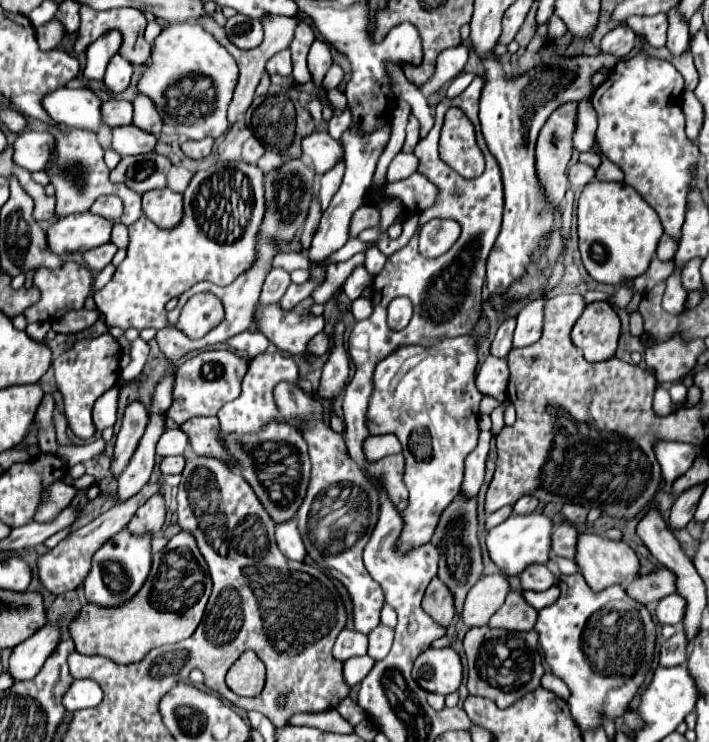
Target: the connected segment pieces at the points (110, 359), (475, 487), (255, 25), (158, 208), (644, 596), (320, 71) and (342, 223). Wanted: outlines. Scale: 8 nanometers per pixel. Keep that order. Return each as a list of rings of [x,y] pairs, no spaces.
[[[108,333],[94,339],[78,339],[70,349],[54,359],[52,367],[56,373],[58,391],[62,393],[64,413],[70,429],[80,439],[94,437],[96,427],[92,423],[92,405],[104,391],[114,387],[120,377],[120,343]]]
[[[482,431],[478,437],[476,449],[466,457],[466,471],[464,471],[464,483],[462,483],[462,493],[466,497],[472,497],[480,491],[480,485],[484,481],[484,463],[488,457],[488,447],[490,447],[490,431]]]
[[[234,15],[224,25],[228,39],[240,49],[254,49],[262,43],[262,23],[244,15]]]
[[[168,187],[154,189],[142,195],[142,211],[160,229],[174,229],[184,215],[182,195],[170,191]]]
[[[658,569],[652,575],[636,577],[626,585],[626,593],[642,605],[660,601],[662,597],[676,593],[676,575],[670,569]]]
[[[316,39],[310,47],[310,53],[308,53],[308,69],[316,81],[316,85],[322,83],[326,71],[332,67],[332,55],[330,55],[330,49],[324,41]]]
[[[384,127],[384,129],[378,129],[376,133],[368,135],[368,137],[358,137],[354,129],[348,129],[342,133],[340,141],[344,145],[344,165],[346,165],[346,173],[344,173],[344,181],[342,181],[342,187],[338,189],[338,193],[334,195],[330,207],[324,211],[322,215],[322,221],[320,221],[320,227],[312,239],[312,245],[308,249],[308,259],[310,259],[310,279],[304,283],[304,285],[290,285],[286,295],[280,299],[280,305],[282,309],[290,309],[292,305],[296,305],[298,301],[302,301],[304,297],[310,297],[316,287],[320,287],[324,281],[326,281],[326,267],[324,267],[324,261],[334,253],[338,251],[346,241],[348,241],[348,225],[350,225],[350,217],[352,213],[362,205],[362,199],[366,195],[366,189],[370,189],[370,183],[372,183],[372,175],[374,175],[374,169],[376,169],[376,163],[378,163],[378,157],[382,155],[382,149],[386,147],[390,139],[390,127]]]

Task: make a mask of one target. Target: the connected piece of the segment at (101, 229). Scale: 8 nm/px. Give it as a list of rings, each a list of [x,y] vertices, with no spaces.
[[[90,211],[58,219],[48,231],[48,245],[56,255],[72,251],[88,251],[110,243],[114,221],[98,217]]]

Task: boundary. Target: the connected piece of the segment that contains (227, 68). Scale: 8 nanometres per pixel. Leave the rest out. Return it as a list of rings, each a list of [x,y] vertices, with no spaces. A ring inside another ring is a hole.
[[[174,23],[168,25],[154,43],[152,59],[138,83],[138,91],[152,97],[158,105],[164,123],[170,123],[180,137],[204,139],[220,137],[228,129],[226,109],[232,101],[234,87],[238,83],[238,65],[232,55],[198,23]],[[210,79],[214,89],[212,109],[204,113],[204,87],[200,81]]]

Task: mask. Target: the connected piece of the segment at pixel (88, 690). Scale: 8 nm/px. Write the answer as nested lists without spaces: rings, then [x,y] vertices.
[[[78,679],[74,681],[72,689],[68,689],[66,699],[62,701],[68,711],[80,711],[88,707],[96,707],[100,703],[98,683],[92,679]]]

